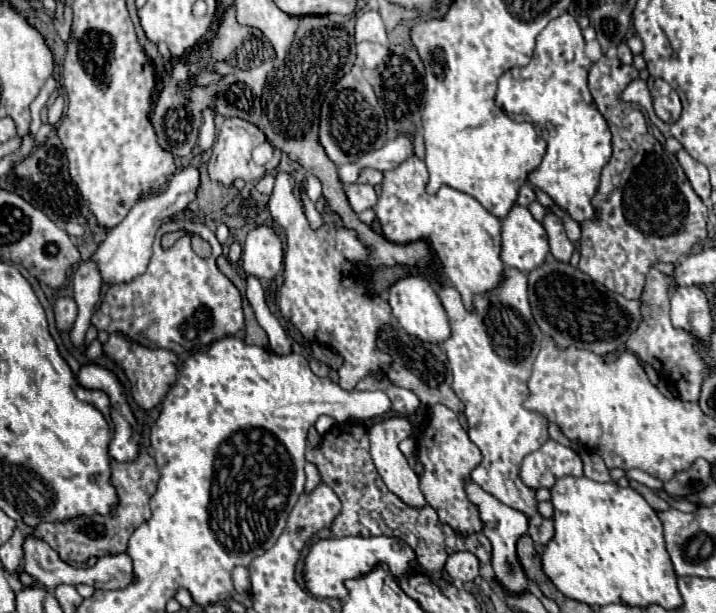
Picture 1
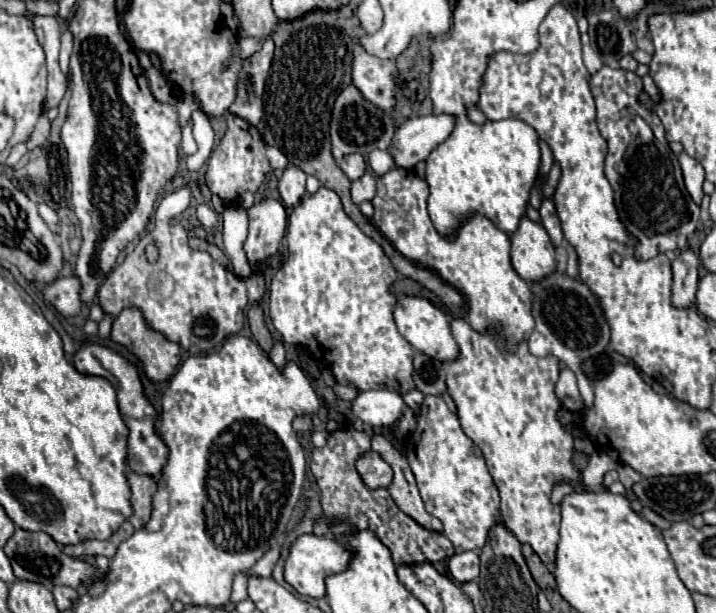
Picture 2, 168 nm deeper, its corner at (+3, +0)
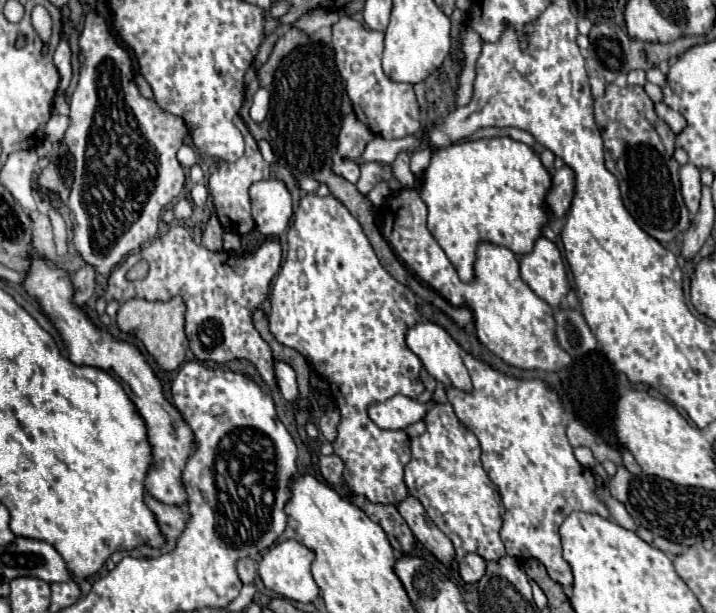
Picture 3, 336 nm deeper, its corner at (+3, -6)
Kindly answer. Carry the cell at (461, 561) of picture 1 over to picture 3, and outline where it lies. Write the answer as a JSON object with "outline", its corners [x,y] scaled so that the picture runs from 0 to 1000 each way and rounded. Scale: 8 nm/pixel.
{"outline":[[[651,904],[651,910],[640,923],[640,933],[642,933],[642,943],[648,949],[665,953],[679,933],[679,917],[668,904]]]}

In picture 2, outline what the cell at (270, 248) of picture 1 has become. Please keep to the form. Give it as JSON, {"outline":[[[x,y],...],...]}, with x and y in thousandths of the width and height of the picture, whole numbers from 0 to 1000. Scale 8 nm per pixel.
{"outline":[[[366,323],[346,343],[346,388],[341,408],[349,427],[363,427],[388,411],[399,375],[399,339],[383,323]]]}

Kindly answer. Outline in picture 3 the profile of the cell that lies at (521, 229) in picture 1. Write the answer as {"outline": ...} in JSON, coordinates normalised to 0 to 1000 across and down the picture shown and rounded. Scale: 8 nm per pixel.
{"outline":[[[754,385],[754,388],[746,395],[743,411],[737,411],[737,414],[732,414],[732,418],[726,421],[726,450],[729,450],[729,457],[732,457],[760,493],[765,493],[768,499],[782,499],[785,483],[791,483],[793,473],[796,473],[796,463],[793,463],[793,454],[791,454],[791,437],[788,437],[782,408],[777,405],[774,395],[768,395],[768,392],[760,388],[760,385]]]}

